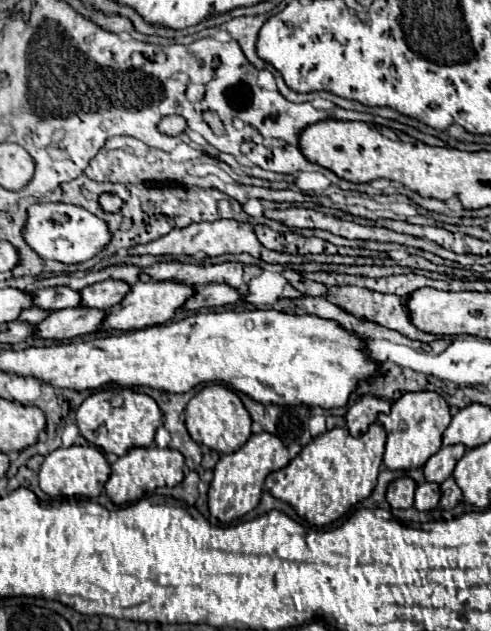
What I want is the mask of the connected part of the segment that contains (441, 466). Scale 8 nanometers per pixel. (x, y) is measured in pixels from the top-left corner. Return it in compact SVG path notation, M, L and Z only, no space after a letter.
M458 443L458 445L440 447L440 451L434 453L434 455L426 461L426 465L424 465L426 481L432 481L432 483L442 483L442 481L446 481L446 479L452 475L454 467L456 467L458 459L464 455L464 451L466 451L466 447L460 445L460 443Z

